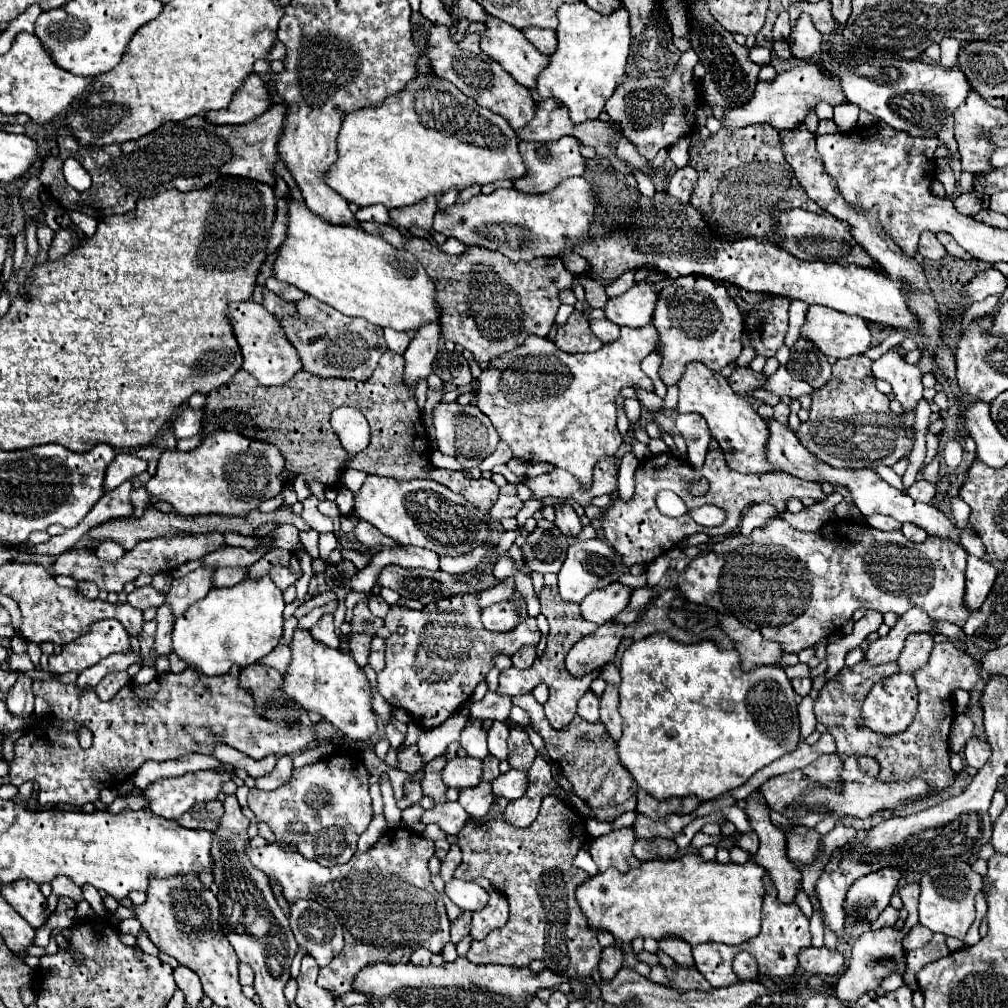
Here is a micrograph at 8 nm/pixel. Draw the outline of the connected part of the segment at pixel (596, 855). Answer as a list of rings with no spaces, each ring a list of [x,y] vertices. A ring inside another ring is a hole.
[[[631,826],[595,838],[589,846],[589,854],[597,862],[599,872],[605,872],[611,866],[615,866],[619,872],[627,872],[629,868],[639,866],[641,860],[633,856],[635,840],[635,830]]]

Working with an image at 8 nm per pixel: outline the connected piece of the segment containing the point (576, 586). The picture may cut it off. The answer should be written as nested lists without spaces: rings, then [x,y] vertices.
[[[577,540],[575,544],[569,546],[567,550],[567,558],[559,570],[559,594],[565,602],[573,602],[573,604],[581,604],[581,600],[597,590],[597,588],[605,588],[611,582],[619,580],[621,574],[625,574],[625,566],[623,562],[619,562],[619,554],[615,556],[615,550],[611,550],[611,546],[607,546],[607,542],[603,540],[587,540],[581,542]]]

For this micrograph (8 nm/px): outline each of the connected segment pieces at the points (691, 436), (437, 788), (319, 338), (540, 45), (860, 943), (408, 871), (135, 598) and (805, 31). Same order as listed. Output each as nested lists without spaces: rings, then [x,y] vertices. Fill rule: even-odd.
[[[679,414],[677,416],[677,430],[687,442],[687,462],[693,468],[701,468],[705,462],[707,446],[711,440],[711,432],[707,422],[701,418],[701,414]]]
[[[439,756],[435,760],[431,760],[427,766],[425,766],[425,776],[421,780],[421,788],[423,788],[423,794],[425,796],[431,796],[437,804],[439,802],[445,802],[445,790],[447,786],[443,784],[441,780],[441,770],[445,766],[445,758]]]
[[[305,296],[303,300],[297,302],[297,312],[307,320],[281,318],[281,324],[287,338],[291,340],[291,344],[297,348],[301,356],[303,370],[323,378],[353,378],[359,382],[371,378],[373,370],[379,364],[379,358],[387,352],[383,328],[371,326],[363,318],[343,316],[335,312],[331,306],[311,296]]]
[[[525,28],[523,30],[525,38],[539,50],[543,52],[545,56],[553,54],[555,52],[555,44],[557,44],[557,38],[555,38],[555,30],[543,30],[543,28]]]
[[[885,928],[885,930],[875,930],[875,932],[865,932],[857,938],[853,944],[851,957],[847,970],[839,976],[837,982],[837,998],[855,1002],[863,992],[877,990],[877,984],[881,978],[885,978],[889,972],[899,972],[903,976],[905,970],[905,950],[901,950],[901,940],[903,936],[895,928]]]
[[[395,828],[379,838],[379,842],[367,852],[355,852],[347,864],[325,868],[315,860],[303,858],[295,848],[283,844],[267,844],[263,848],[247,846],[247,858],[263,870],[269,882],[279,884],[287,904],[297,900],[317,900],[319,904],[335,910],[339,924],[343,926],[345,946],[333,962],[319,970],[317,984],[329,990],[333,996],[347,992],[347,980],[351,980],[365,964],[371,962],[409,962],[411,954],[421,946],[433,954],[439,954],[449,942],[449,916],[443,904],[443,896],[433,888],[429,874],[429,858],[435,854],[435,844],[407,828]]]
[[[145,586],[145,588],[135,588],[129,596],[127,596],[129,604],[139,608],[139,610],[147,610],[147,608],[157,608],[159,604],[163,604],[163,596],[153,588],[153,586]]]
[[[807,14],[799,16],[799,22],[795,24],[795,28],[789,34],[789,46],[793,50],[795,58],[811,58],[813,54],[821,52],[823,48],[823,36],[815,30],[811,18]]]

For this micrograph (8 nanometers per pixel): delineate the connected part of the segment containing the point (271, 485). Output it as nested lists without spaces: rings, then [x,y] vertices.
[[[215,432],[191,452],[163,452],[157,464],[157,474],[145,484],[145,488],[151,498],[171,504],[175,514],[249,514],[251,510],[257,510],[261,502],[275,498],[281,492],[281,472],[283,456],[275,446],[247,440],[235,432]]]

